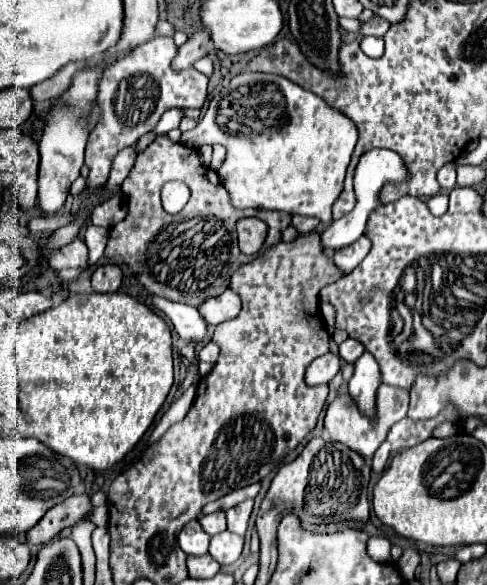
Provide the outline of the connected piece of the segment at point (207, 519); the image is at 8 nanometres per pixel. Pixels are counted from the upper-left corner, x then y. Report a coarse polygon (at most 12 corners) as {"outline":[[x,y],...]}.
{"outline":[[224,512],[206,514],[200,524],[206,534],[214,536],[226,530]]}

